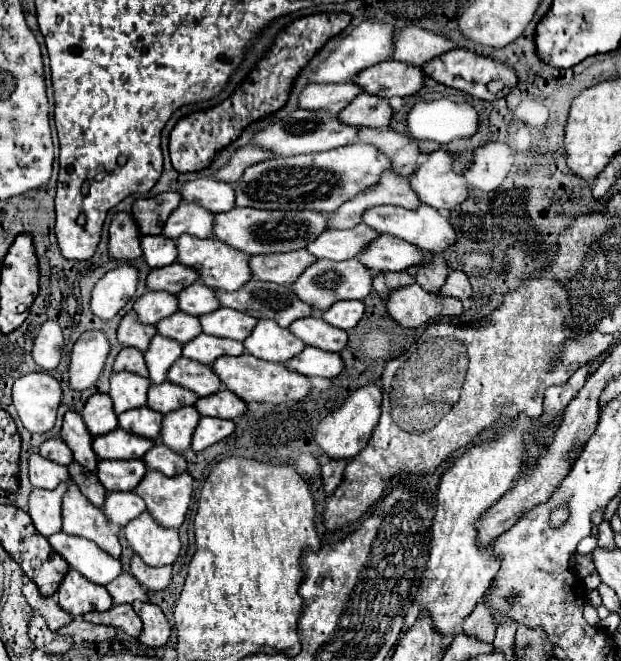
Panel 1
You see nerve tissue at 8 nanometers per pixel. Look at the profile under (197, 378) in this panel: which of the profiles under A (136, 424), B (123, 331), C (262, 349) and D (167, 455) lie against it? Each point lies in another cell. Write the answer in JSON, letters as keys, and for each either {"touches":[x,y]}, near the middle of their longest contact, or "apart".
{"A":"apart","B":"apart","C":"apart","D":"apart"}

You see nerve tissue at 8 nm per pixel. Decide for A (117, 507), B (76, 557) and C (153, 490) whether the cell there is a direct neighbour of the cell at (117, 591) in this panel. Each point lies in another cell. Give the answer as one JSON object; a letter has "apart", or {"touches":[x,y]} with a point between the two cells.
{"A":"apart","B":{"touches":[113,578]},"C":"apart"}

